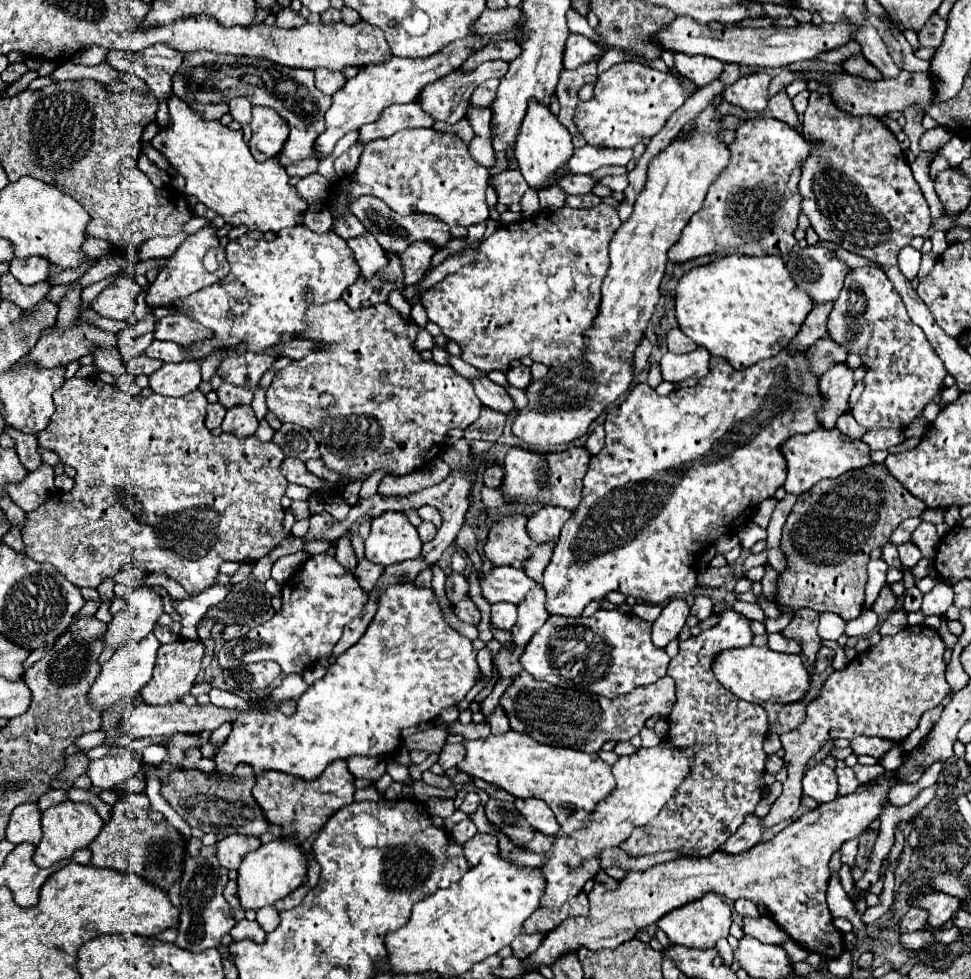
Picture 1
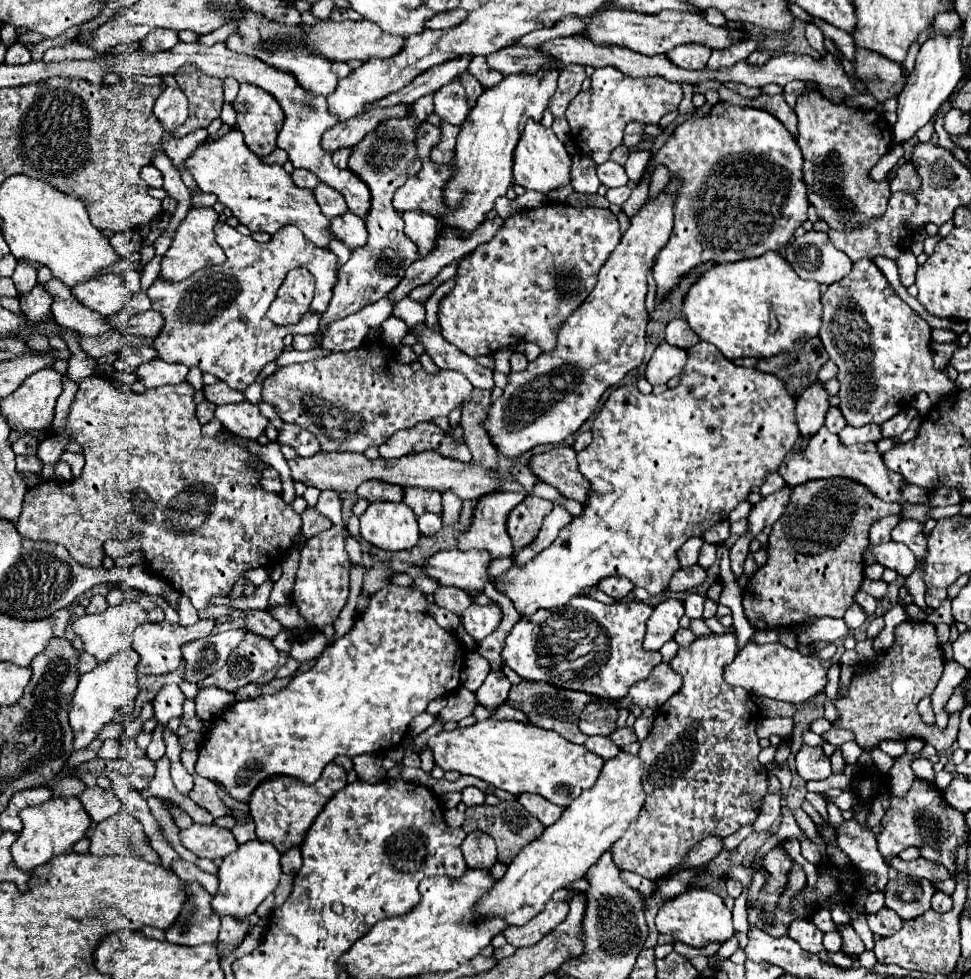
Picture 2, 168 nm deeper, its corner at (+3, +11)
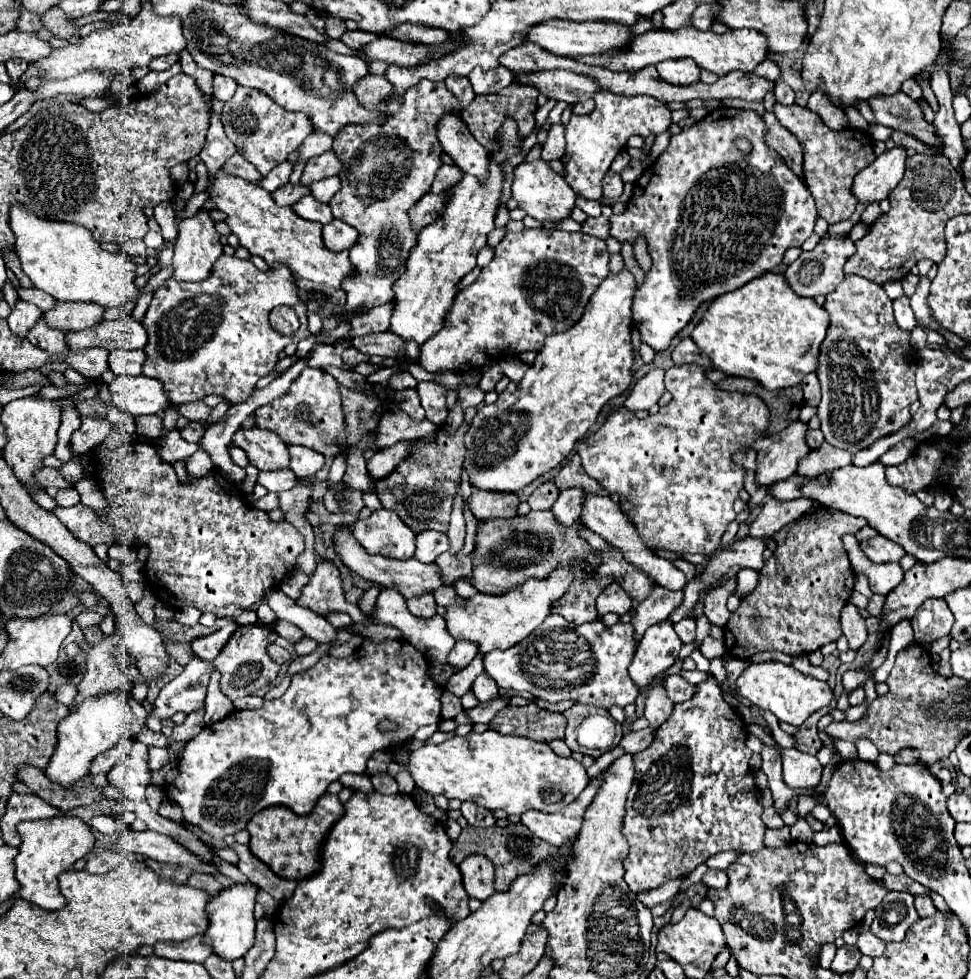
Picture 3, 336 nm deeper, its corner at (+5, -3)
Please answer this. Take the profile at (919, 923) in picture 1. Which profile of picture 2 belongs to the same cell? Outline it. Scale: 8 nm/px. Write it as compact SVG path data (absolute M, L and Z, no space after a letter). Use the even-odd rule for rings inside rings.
M882 908L880 912L868 916L868 926L870 926L870 930L874 934L890 936L890 934L894 934L894 932L898 932L902 928L902 918L894 910Z

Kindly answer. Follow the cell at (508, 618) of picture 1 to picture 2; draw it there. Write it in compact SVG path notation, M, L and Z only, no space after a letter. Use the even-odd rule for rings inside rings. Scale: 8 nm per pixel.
M472 604L462 614L462 624L470 636L474 636L478 642L486 638L490 632L494 632L500 626L502 620L502 608L498 604L486 604L478 606Z

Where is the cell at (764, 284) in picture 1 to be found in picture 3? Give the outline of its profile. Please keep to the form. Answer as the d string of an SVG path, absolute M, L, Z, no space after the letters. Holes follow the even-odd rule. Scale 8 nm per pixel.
M768 272L744 284L740 290L716 298L704 314L702 322L692 332L692 340L704 354L712 358L716 370L724 372L726 376L750 378L760 382L766 390L780 390L798 386L806 374L816 372L820 344L826 338L828 326L830 318L826 310L814 302L814 298L798 298L782 274Z

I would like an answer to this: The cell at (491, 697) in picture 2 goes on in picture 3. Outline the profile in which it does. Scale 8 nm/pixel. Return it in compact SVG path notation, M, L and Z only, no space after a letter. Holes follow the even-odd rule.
M482 672L480 676L476 676L476 680L472 684L472 692L476 694L476 698L480 702L490 702L492 698L498 696L498 686L492 682L492 678L488 678L486 672Z

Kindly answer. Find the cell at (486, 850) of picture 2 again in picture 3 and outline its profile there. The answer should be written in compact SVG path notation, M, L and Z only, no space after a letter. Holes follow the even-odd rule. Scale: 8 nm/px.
M468 856L458 868L462 872L462 882L470 898L484 902L488 896L494 894L494 870L488 858Z

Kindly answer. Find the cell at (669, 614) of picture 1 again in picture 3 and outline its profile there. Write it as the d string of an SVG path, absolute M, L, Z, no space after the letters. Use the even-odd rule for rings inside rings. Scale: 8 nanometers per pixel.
M664 620L650 626L644 638L638 642L634 660L628 666L628 674L636 688L642 692L656 676L666 672L674 664L680 648L682 642L674 632L672 622Z

